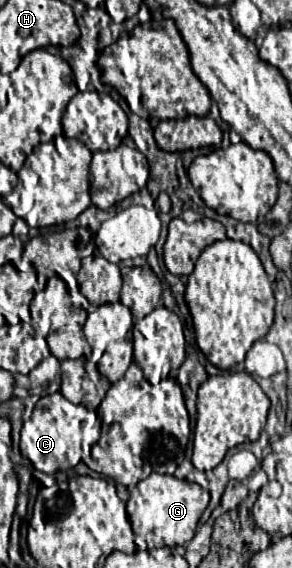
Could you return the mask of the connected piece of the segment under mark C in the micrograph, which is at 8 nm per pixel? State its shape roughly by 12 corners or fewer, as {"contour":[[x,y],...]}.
{"contour":[[41,397],[21,455],[47,475],[81,461],[87,409]]}

